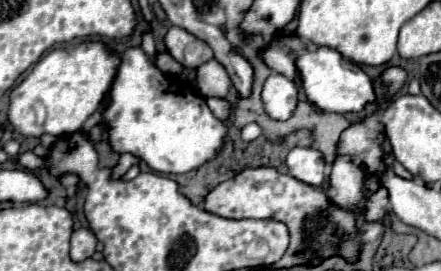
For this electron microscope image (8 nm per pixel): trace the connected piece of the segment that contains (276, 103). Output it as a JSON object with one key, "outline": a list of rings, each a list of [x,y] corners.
{"outline":[[[272,73],[262,89],[262,101],[264,109],[272,119],[284,121],[292,115],[292,109],[298,103],[298,87],[292,79]]]}

